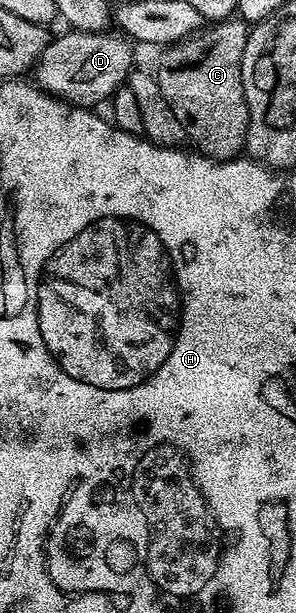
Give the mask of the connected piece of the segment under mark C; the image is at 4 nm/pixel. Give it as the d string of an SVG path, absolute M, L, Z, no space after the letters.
M239 18L217 20L187 40L165 47L161 51L164 53L160 56L160 65L154 68L158 86L162 86L162 94L185 127L187 139L196 143L203 155L221 162L239 157L248 143L248 103L242 86L242 54L246 50L249 31L249 25Z

